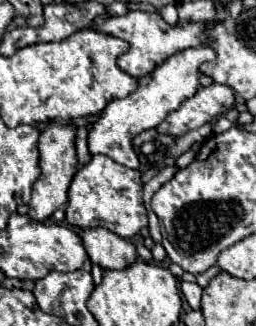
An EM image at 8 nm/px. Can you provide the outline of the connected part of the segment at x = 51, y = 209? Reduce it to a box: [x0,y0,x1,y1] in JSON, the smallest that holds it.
[29,123,77,221]

